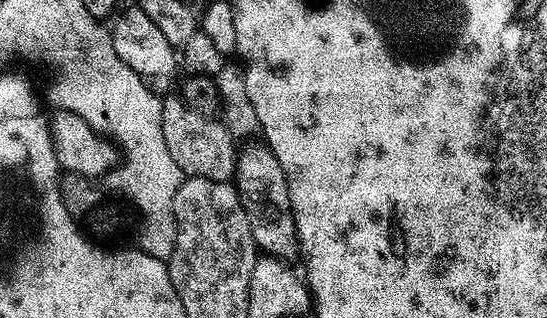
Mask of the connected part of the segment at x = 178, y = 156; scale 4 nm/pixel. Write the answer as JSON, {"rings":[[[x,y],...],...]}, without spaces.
{"rings":[[[179,95],[171,96],[162,103],[162,138],[166,142],[166,150],[170,150],[174,158],[176,167],[184,171],[185,177],[231,181],[236,174],[237,141],[219,119],[198,114]]]}

